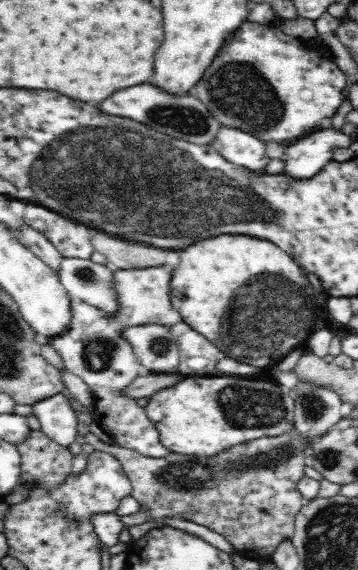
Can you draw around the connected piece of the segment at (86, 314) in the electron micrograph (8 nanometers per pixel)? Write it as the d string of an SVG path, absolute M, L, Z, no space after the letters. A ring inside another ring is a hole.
M170 265L114 270L112 288L118 309L104 311L81 299L70 298L70 325L62 333L49 339L68 371L82 378L94 392L93 413L100 427L110 431L114 443L137 451L140 455L155 458L166 457L170 450L159 443L159 432L148 419L145 409L138 407L134 399L127 399L122 395L122 391L138 378L138 371L144 371L132 345L123 338L123 333L136 325L156 323L172 327L182 322L180 314L171 304L169 294L172 270Z

